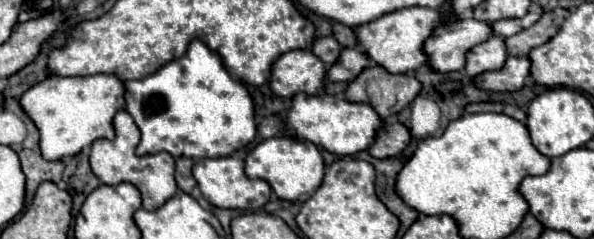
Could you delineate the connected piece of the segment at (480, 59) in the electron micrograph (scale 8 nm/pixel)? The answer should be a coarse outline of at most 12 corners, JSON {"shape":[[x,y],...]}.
{"shape":[[492,37],[466,57],[470,79],[502,69],[508,51],[502,37]]}

